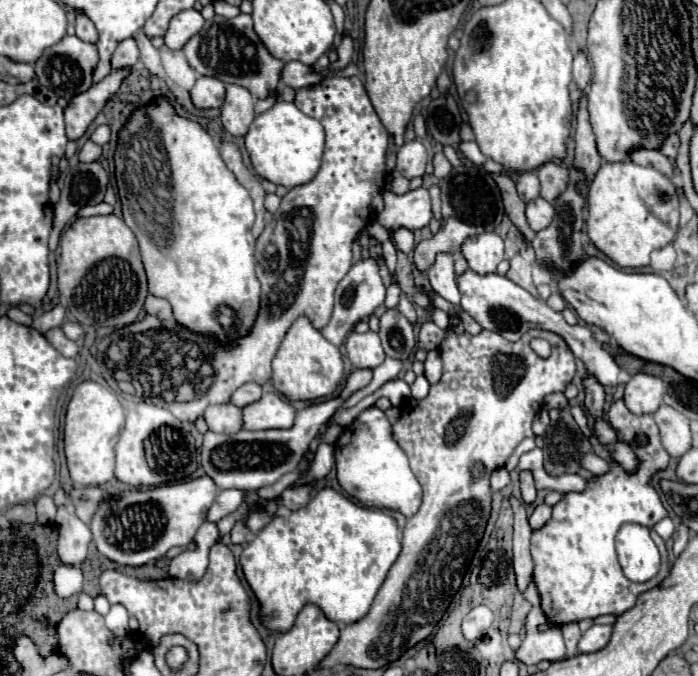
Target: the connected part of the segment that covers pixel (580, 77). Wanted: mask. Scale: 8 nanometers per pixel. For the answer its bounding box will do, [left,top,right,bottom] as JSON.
[572,50,592,90]

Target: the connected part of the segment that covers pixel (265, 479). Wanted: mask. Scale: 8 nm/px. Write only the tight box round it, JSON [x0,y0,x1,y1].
[202,370,372,490]

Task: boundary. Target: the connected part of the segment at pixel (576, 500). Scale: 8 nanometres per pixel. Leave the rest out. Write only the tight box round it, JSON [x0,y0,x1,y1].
[532,400,668,626]

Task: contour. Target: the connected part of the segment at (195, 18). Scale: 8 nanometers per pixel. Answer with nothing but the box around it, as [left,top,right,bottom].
[164,8,204,50]

